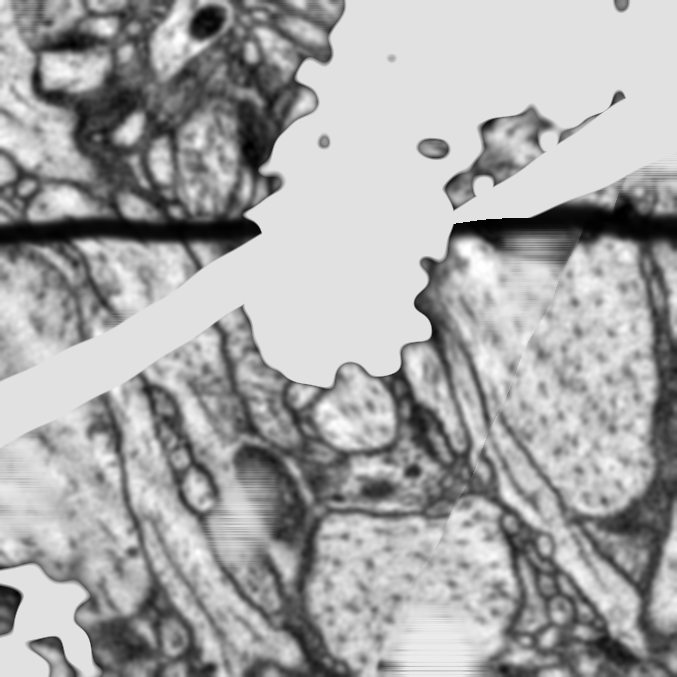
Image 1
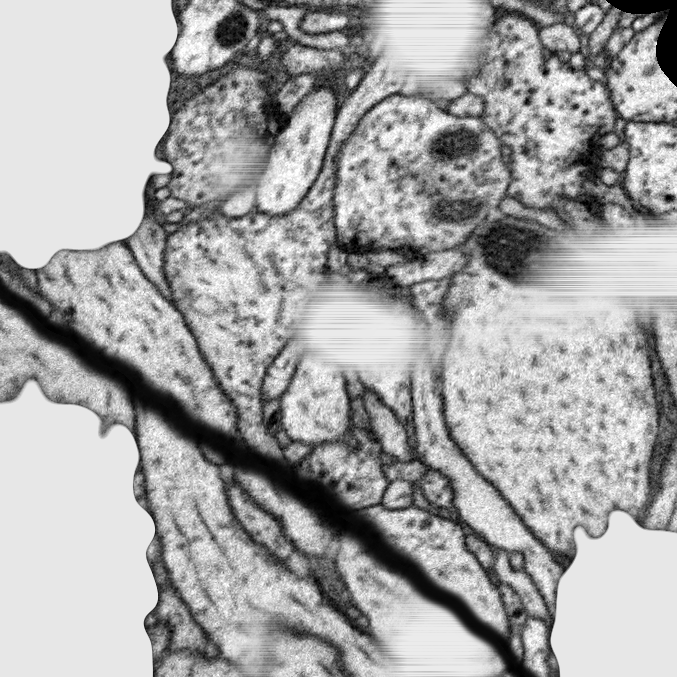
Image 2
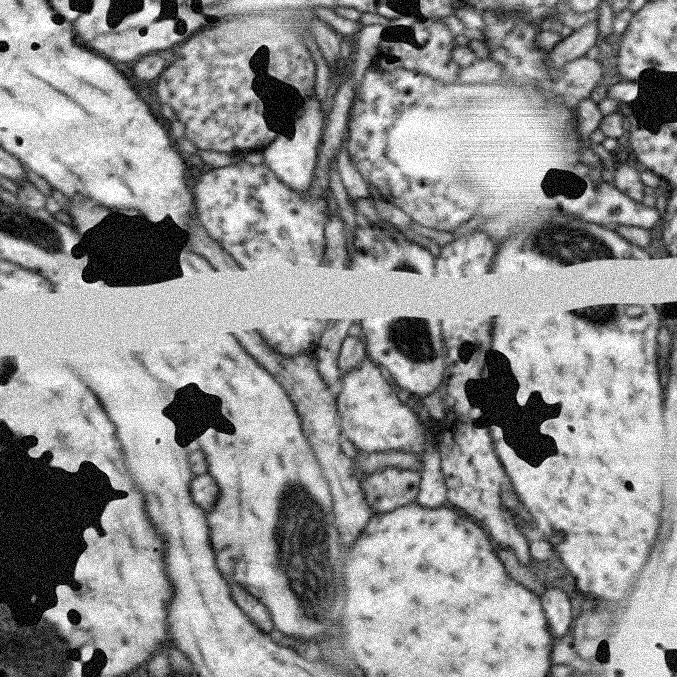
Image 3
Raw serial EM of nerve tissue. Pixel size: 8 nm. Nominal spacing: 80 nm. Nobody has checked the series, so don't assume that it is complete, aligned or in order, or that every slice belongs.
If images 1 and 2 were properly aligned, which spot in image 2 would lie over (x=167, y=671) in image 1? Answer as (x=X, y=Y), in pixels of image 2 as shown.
(x=156, y=627)

